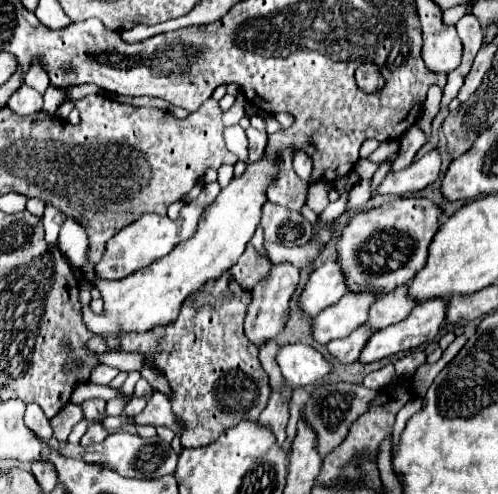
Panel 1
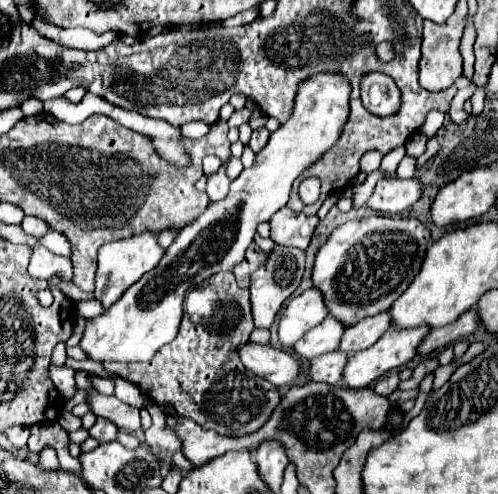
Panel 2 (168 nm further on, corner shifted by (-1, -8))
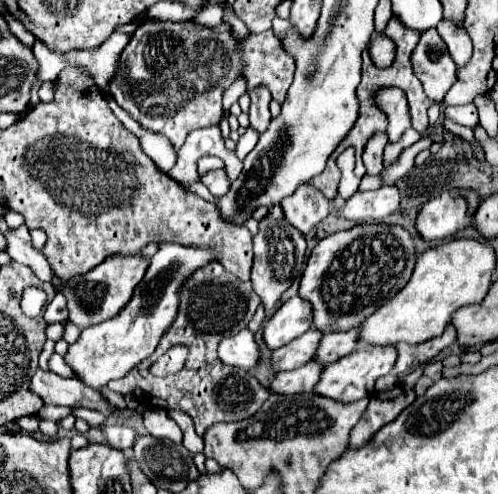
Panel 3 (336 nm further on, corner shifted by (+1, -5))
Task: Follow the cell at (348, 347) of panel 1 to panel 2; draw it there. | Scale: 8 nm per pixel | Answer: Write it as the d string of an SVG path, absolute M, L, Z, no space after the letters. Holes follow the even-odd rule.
M328 352L322 354L318 358L314 358L310 362L310 370L308 370L308 380L310 382L326 382L326 384L338 384L344 364L346 364L348 356L342 352Z

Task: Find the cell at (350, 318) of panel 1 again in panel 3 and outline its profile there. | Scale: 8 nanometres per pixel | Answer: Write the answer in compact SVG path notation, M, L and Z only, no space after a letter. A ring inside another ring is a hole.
M310 329L304 335L296 337L294 341L290 341L288 345L276 349L272 353L272 365L276 371L288 371L288 369L296 369L308 361L312 361L318 345L320 345L322 333L318 333L318 329Z

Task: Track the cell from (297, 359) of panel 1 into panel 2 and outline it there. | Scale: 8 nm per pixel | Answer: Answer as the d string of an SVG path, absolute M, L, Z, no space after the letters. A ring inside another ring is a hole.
M246 342L238 348L238 356L250 372L256 372L256 376L262 376L274 386L284 386L300 374L298 358L272 346Z

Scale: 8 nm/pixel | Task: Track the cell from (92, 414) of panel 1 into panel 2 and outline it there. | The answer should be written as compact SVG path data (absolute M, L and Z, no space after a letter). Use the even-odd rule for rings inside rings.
M98 418L98 422L96 422L88 432L90 432L92 438L96 438L96 440L100 440L100 442L112 442L112 440L116 440L118 428L116 428L116 424L112 424L110 420L100 420L100 418Z

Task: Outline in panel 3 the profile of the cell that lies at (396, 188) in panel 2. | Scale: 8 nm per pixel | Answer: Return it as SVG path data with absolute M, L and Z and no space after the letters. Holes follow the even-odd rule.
M396 185L358 191L340 207L340 215L348 221L378 221L400 207L400 197L402 195Z

